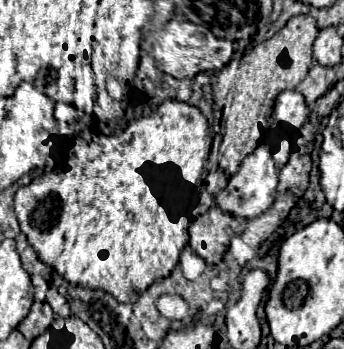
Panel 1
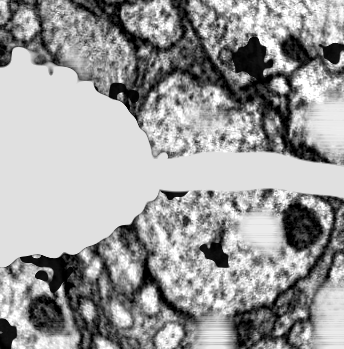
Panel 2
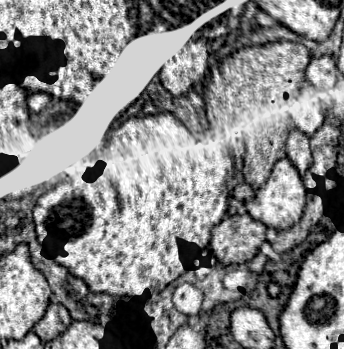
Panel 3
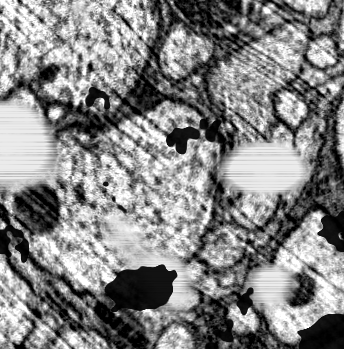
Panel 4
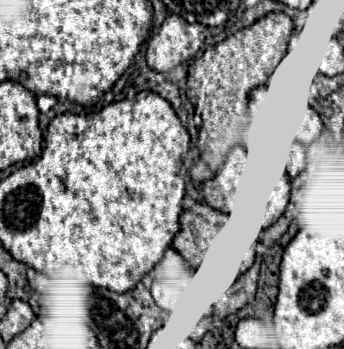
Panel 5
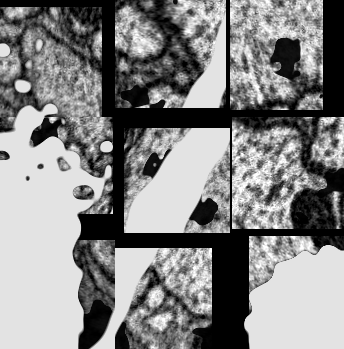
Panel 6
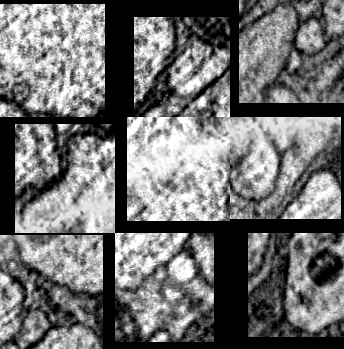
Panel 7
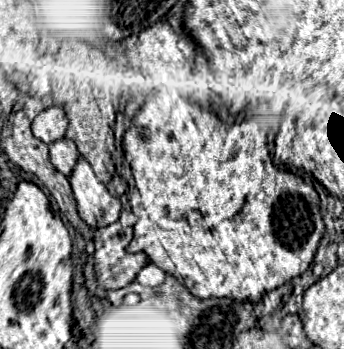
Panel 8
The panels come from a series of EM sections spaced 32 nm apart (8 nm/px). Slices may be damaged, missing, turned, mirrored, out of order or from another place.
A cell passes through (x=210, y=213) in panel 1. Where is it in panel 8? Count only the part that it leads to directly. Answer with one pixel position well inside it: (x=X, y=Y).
(x=116, y=267)

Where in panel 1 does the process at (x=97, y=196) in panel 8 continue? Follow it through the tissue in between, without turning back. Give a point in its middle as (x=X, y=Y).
(x=249, y=195)

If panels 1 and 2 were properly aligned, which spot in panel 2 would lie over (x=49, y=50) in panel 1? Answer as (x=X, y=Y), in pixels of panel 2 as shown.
(x=288, y=20)

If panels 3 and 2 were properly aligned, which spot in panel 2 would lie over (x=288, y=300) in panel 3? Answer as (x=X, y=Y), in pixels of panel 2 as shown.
(x=76, y=315)

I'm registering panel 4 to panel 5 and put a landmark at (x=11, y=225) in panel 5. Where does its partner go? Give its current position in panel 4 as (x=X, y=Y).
(x=28, y=225)

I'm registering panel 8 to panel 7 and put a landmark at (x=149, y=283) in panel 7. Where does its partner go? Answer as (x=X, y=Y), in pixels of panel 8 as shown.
(x=179, y=288)

